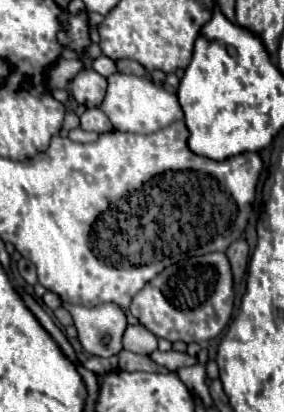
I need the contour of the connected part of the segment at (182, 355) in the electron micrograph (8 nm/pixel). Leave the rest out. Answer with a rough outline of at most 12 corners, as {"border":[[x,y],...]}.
{"border":[[159,352],[151,358],[169,370],[197,364],[187,352]]}

